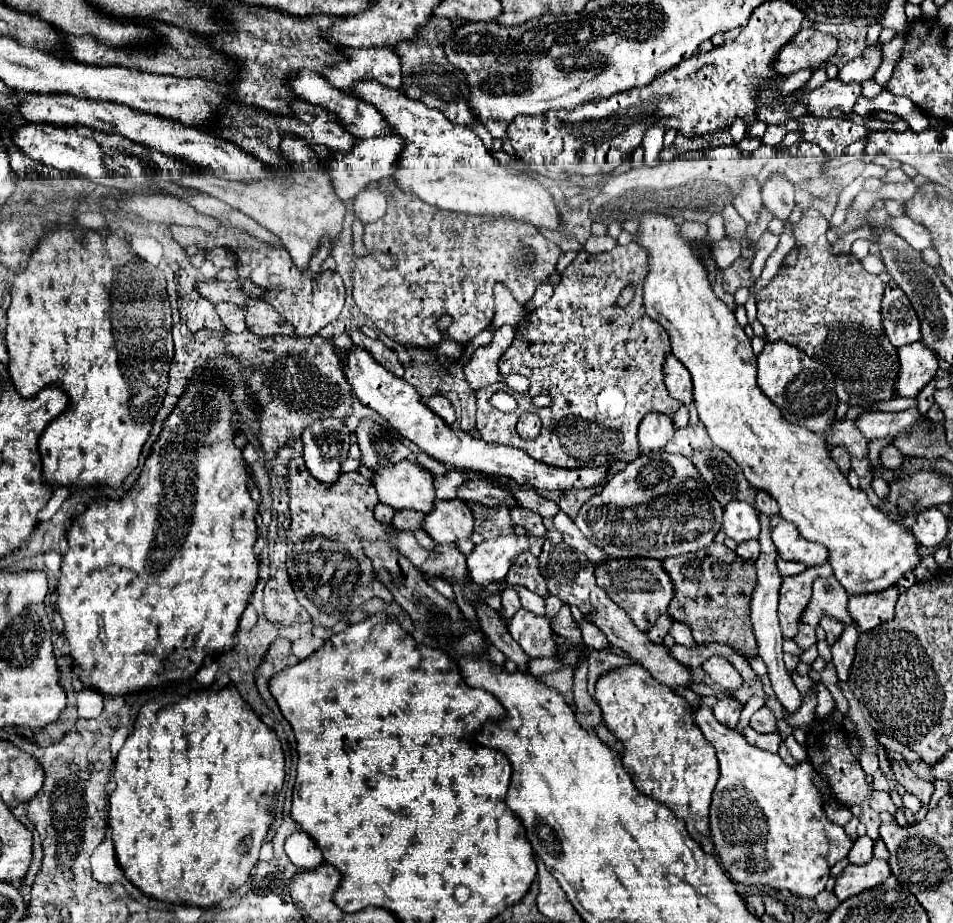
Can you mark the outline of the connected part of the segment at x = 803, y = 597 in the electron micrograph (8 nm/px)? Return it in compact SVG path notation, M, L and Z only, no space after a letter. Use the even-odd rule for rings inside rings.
M820 565L820 567L810 567L798 575L786 577L782 581L780 589L780 605L778 605L778 617L780 617L780 627L782 635L786 639L796 637L800 617L804 609L810 603L812 597L812 581L816 577L830 577L830 565Z

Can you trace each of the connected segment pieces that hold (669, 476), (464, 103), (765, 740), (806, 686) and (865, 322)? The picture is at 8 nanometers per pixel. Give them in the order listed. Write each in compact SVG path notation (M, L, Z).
M654 451L642 453L618 471L600 493L580 507L574 523L590 543L610 557L666 559L696 553L712 543L722 529L722 513L722 505L696 473L692 461L684 455Z
M432 17L432 21L428 21L428 25L420 29L420 37L416 41L400 43L396 45L396 51L400 53L400 63L404 65L404 93L408 93L408 97L418 99L432 109L440 109L450 121L456 121L460 125L470 125L470 121L478 123L478 117L470 107L470 93L464 79L466 73L456 69L446 59L444 53L444 43L448 41L448 37L452 37L454 31L456 29L452 21Z
M746 727L744 729L744 737L748 743L760 747L760 749L766 749L770 753L778 753L778 747L782 743L782 737L780 733L768 733L768 735L762 735L762 733L756 733L752 727Z
M794 671L794 673L792 673L792 679L794 679L794 683L796 683L796 687L798 687L798 691L800 691L802 695L812 693L812 689L814 689L814 681L812 681L810 677L800 677L800 675Z
M808 209L794 225L796 245L800 245L800 257L794 267L782 269L770 283L758 293L758 321L766 329L766 341L786 341L802 349L812 359L828 365L836 375L838 399L848 405L874 405L896 397L896 381L900 373L898 349L886 339L882 325L882 295L884 281L878 275L864 271L862 263L854 255L832 255L826 241L828 221L816 211Z

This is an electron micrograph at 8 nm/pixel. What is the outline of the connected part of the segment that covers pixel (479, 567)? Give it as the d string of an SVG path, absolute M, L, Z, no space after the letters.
M548 529L544 537L524 533L524 535L506 535L482 541L468 555L468 571L472 573L472 581L476 585L504 581L510 565L516 561L520 553L528 551L534 557L540 557L540 551L546 541L562 543L562 533L556 529Z

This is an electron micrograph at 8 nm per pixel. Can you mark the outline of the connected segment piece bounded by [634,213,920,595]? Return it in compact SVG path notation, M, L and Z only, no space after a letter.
M644 213L640 215L640 235L634 235L636 243L648 249L650 253L650 273L644 283L644 307L646 313L660 321L670 333L672 353L686 365L694 381L694 403L700 415L700 421L708 429L710 439L740 465L746 479L766 491L780 507L780 515L786 521L792 521L800 535L808 541L822 543L830 551L830 565L836 579L848 591L856 593L876 593L890 585L896 585L904 573L912 571L920 563L916 539L902 529L898 523L886 519L878 509L874 509L860 489L852 489L848 479L836 463L830 459L826 443L810 433L804 427L788 423L778 405L768 401L768 397L756 385L756 355L752 353L750 339L744 329L738 325L734 311L730 311L712 291L712 285L704 273L704 267L692 255L686 239L678 235L678 227L666 215Z

